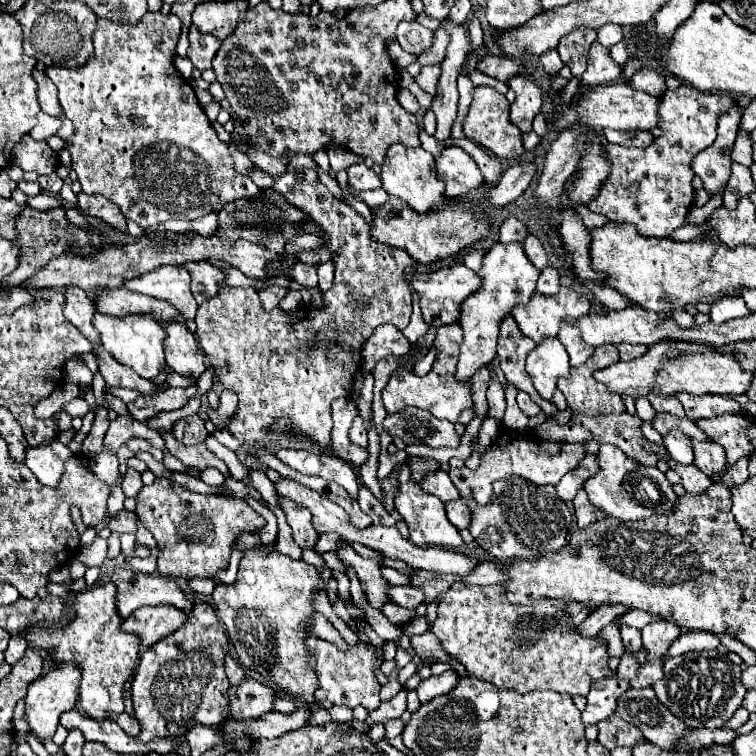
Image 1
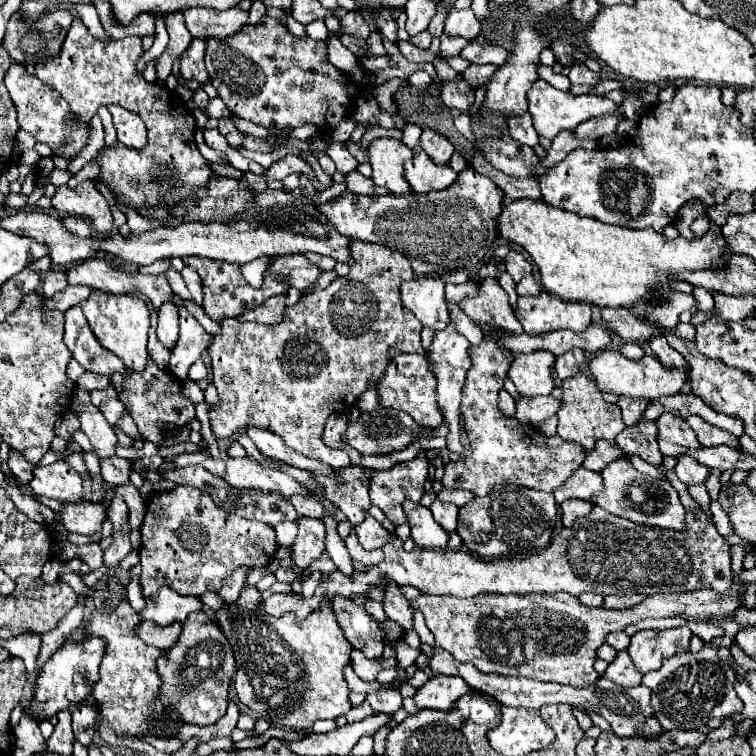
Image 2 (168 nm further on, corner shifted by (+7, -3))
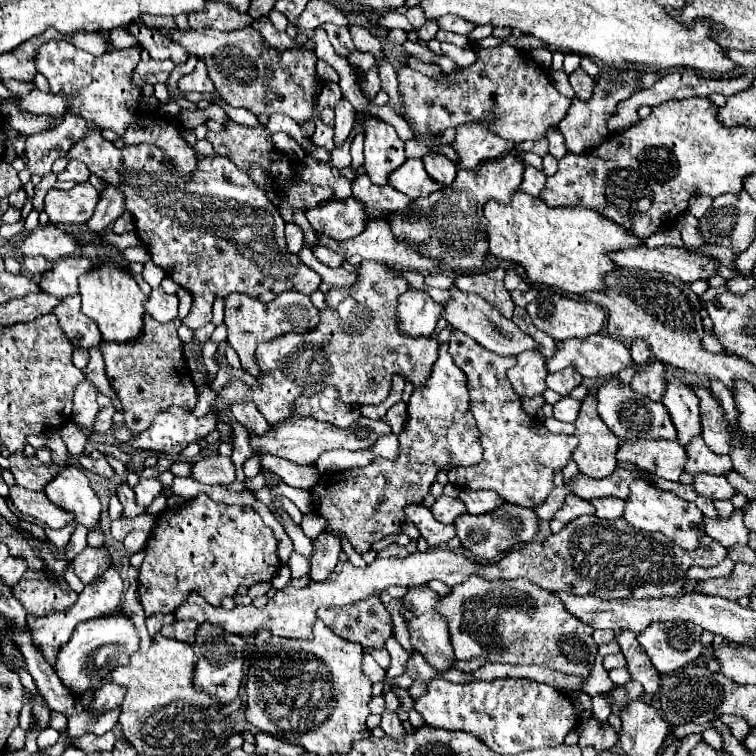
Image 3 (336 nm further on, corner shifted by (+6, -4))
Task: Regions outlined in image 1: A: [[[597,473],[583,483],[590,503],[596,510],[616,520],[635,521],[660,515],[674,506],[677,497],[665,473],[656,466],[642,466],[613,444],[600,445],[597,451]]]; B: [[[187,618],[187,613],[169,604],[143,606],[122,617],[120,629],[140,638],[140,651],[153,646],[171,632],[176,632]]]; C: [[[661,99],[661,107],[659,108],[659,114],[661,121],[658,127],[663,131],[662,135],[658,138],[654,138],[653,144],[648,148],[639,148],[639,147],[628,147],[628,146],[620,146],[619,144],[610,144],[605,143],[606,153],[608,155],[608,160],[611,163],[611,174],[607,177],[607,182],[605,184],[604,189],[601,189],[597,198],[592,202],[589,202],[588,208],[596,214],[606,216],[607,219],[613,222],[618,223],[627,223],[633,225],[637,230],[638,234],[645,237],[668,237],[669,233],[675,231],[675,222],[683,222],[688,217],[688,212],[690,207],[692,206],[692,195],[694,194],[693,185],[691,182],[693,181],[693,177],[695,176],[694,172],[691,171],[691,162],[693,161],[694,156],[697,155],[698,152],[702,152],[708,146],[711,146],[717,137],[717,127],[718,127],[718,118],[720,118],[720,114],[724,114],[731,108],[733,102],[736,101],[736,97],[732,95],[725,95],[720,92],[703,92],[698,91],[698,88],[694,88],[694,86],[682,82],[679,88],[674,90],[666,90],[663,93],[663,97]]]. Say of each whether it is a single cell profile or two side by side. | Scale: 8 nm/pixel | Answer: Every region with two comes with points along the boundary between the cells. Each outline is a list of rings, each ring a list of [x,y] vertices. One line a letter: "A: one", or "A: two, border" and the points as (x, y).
A: one
B: one
C: one

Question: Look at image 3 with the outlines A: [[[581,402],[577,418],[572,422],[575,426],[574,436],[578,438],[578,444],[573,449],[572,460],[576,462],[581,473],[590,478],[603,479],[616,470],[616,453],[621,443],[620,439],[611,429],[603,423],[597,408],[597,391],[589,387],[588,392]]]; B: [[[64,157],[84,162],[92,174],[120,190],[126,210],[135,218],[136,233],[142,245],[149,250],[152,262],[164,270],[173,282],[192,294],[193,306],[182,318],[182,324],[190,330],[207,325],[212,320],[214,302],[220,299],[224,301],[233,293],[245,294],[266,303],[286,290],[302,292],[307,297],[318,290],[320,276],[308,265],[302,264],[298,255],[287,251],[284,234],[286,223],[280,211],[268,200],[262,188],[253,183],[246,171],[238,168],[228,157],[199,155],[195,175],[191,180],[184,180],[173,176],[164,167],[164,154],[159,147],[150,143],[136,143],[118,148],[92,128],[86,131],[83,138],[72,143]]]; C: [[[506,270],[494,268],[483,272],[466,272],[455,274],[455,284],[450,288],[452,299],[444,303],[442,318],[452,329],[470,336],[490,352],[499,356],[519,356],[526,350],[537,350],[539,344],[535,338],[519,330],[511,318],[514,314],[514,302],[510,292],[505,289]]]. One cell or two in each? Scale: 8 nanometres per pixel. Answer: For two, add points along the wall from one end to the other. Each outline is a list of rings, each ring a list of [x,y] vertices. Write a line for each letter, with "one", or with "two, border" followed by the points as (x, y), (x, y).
A: one
B: one
C: two, border (454, 285), (463, 292), (474, 292), (480, 295), (510, 320)

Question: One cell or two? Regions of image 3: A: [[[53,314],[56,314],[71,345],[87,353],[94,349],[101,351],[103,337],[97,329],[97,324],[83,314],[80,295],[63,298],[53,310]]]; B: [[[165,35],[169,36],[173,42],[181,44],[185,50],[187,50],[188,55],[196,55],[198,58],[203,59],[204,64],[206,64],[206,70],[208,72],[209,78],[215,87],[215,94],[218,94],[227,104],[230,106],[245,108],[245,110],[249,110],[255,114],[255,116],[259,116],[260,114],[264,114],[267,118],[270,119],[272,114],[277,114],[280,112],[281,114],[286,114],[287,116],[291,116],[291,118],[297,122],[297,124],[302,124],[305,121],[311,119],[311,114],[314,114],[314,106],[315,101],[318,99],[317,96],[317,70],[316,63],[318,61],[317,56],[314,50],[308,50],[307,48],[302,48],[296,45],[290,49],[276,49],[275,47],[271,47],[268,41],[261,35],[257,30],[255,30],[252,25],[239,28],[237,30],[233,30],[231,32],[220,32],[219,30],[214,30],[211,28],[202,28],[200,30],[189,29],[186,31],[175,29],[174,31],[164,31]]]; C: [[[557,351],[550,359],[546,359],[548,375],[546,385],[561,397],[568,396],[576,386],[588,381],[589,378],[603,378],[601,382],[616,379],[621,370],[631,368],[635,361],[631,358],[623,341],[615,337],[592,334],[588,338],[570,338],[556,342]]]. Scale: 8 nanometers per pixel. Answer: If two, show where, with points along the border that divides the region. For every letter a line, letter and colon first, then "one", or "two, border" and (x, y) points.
A: one
B: one
C: two, border (548, 373), (571, 365), (585, 380)

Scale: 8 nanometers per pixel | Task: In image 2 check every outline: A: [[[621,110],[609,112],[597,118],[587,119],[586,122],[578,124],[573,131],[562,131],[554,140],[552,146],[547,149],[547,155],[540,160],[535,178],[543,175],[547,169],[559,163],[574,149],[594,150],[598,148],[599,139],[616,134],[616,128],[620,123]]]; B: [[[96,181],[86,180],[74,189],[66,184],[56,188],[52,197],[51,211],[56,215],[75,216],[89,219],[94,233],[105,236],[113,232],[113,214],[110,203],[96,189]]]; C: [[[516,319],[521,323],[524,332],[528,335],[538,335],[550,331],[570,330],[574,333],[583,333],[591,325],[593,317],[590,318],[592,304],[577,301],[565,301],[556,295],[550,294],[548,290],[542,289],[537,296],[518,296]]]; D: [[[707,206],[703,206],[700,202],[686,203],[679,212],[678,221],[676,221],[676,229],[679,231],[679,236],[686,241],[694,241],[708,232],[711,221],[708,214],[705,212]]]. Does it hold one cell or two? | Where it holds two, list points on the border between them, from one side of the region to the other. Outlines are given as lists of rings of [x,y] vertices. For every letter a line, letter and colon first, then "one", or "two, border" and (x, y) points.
A: two, border (573, 130), (579, 137), (596, 138), (598, 140)
B: one
C: one
D: two, border (704, 212), (690, 225), (696, 237)

